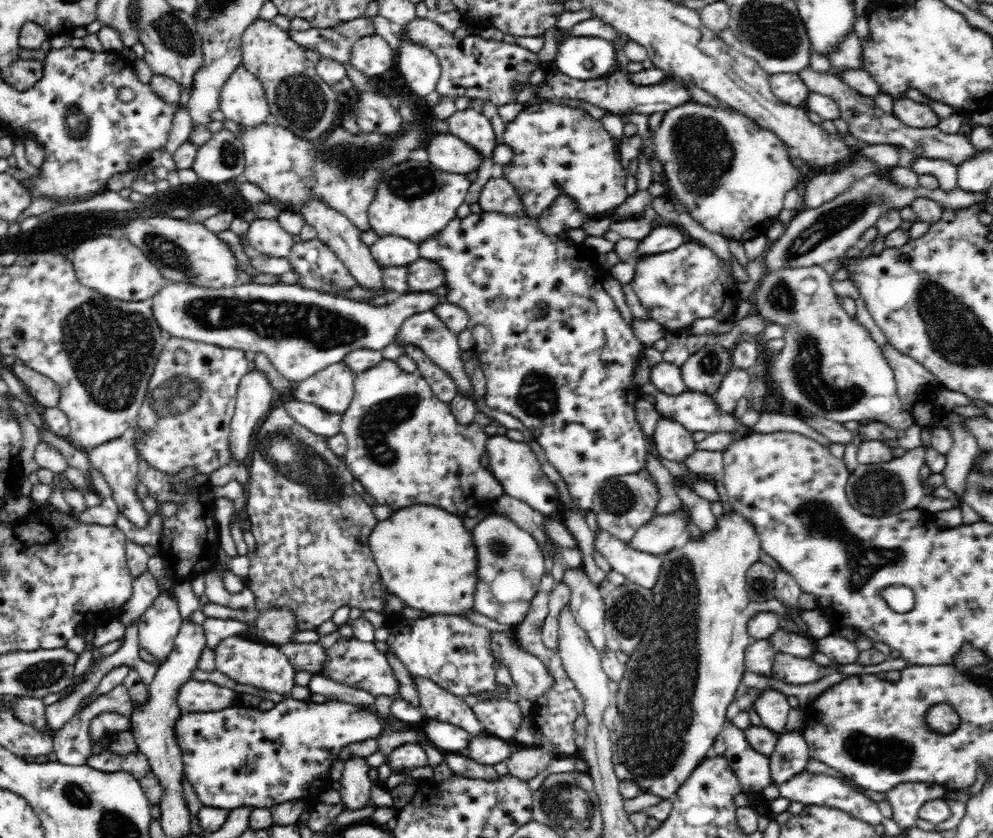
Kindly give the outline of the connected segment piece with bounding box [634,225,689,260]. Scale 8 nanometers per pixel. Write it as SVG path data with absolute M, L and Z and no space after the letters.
M672 225L670 227L656 228L638 242L634 252L634 260L648 258L648 256L654 256L654 254L670 252L682 246L688 240L688 235L685 234L681 227Z

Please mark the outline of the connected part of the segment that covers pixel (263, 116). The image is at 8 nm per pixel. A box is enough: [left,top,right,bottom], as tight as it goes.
[220,65,274,128]

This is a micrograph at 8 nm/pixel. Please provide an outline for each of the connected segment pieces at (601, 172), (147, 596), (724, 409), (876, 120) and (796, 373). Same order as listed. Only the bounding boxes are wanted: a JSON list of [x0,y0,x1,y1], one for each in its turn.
[[503,99,627,218],[120,570,161,626],[713,368,751,415],[797,65,977,166],[756,266,916,434]]

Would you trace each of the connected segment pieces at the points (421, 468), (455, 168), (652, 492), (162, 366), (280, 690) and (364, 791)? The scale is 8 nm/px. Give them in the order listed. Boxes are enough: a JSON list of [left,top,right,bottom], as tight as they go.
[[341,359,505,516],[426,134,485,174],[592,472,660,543],[129,337,250,476],[215,637,298,698],[340,756,372,810]]

